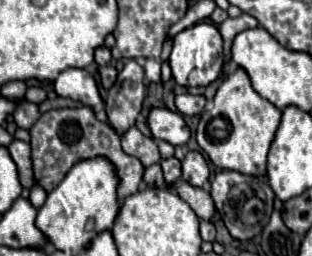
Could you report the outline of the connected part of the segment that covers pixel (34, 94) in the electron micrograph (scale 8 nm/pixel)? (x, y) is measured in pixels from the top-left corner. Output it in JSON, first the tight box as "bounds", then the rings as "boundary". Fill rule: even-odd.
{"bounds":[25,86,47,105],"boundary":[[[36,86],[28,87],[25,94],[25,99],[39,105],[41,102],[47,99],[47,91],[44,90],[44,88]]]}

